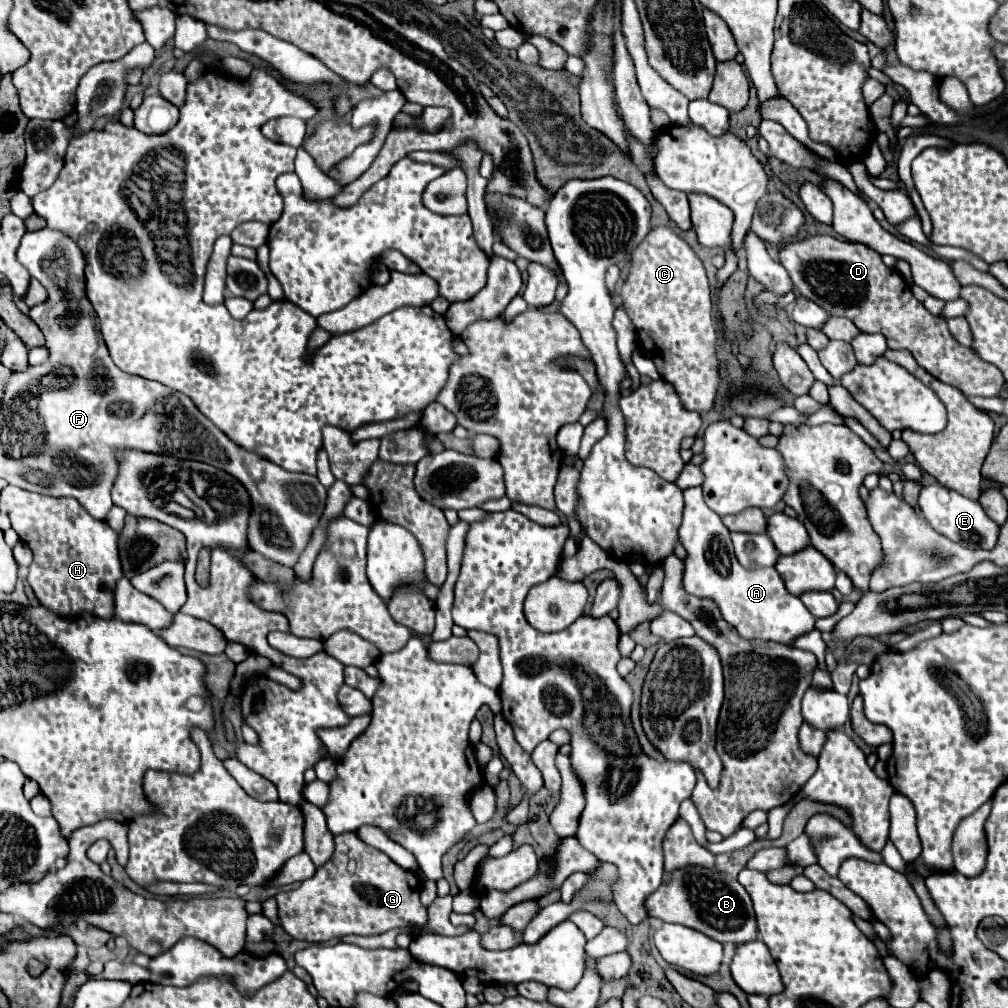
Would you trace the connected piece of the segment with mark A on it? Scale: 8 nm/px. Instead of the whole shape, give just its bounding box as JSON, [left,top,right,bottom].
[679,488,815,646]

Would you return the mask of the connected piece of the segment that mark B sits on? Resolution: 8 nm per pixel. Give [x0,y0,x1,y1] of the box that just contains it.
[645,866,757,944]

